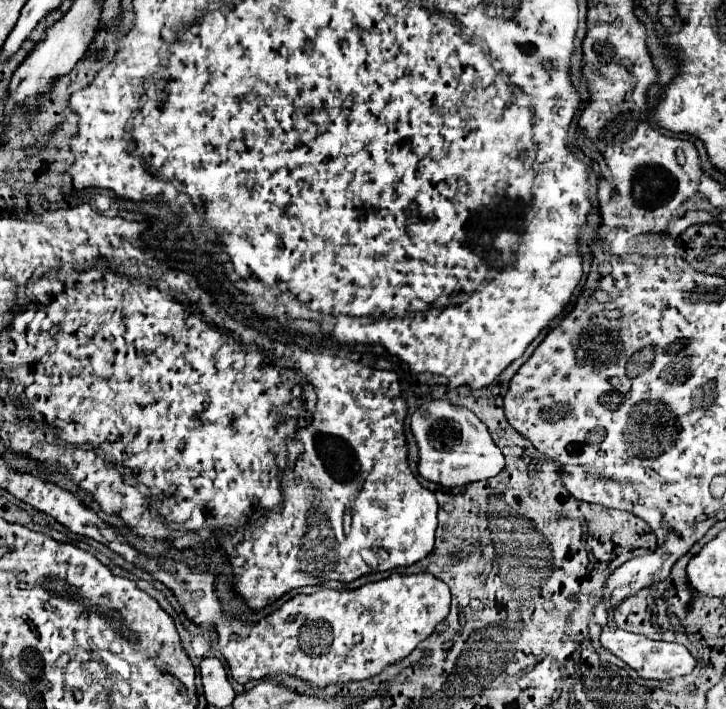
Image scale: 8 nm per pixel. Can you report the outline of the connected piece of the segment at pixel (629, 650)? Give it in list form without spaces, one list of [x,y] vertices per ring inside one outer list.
[[[611,627],[605,629],[601,633],[601,645],[603,645],[603,649],[609,649],[613,655],[623,659],[643,679],[665,681],[665,679],[673,679],[673,677],[679,677],[679,675],[687,675],[695,669],[695,659],[687,651],[687,647],[675,642],[649,641],[643,635],[629,635],[629,633],[623,635],[623,631],[619,627],[615,627],[615,631],[611,631]]]

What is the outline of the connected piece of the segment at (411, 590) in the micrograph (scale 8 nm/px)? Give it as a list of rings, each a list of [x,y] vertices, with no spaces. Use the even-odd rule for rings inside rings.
[[[167,557],[167,587],[175,593],[181,603],[185,615],[201,625],[213,623],[219,635],[219,651],[231,667],[231,677],[237,683],[247,683],[251,679],[261,679],[267,675],[289,673],[311,685],[323,687],[329,683],[343,683],[351,679],[369,679],[383,671],[389,663],[405,659],[423,639],[427,639],[435,625],[445,619],[449,613],[451,593],[449,587],[433,577],[431,573],[415,573],[415,575],[389,575],[385,579],[365,583],[359,589],[321,589],[313,595],[295,595],[283,607],[275,609],[267,617],[257,623],[245,623],[239,617],[229,619],[223,611],[221,599],[215,593],[217,581],[217,565],[207,565],[205,569],[191,569],[183,561],[175,561]]]

